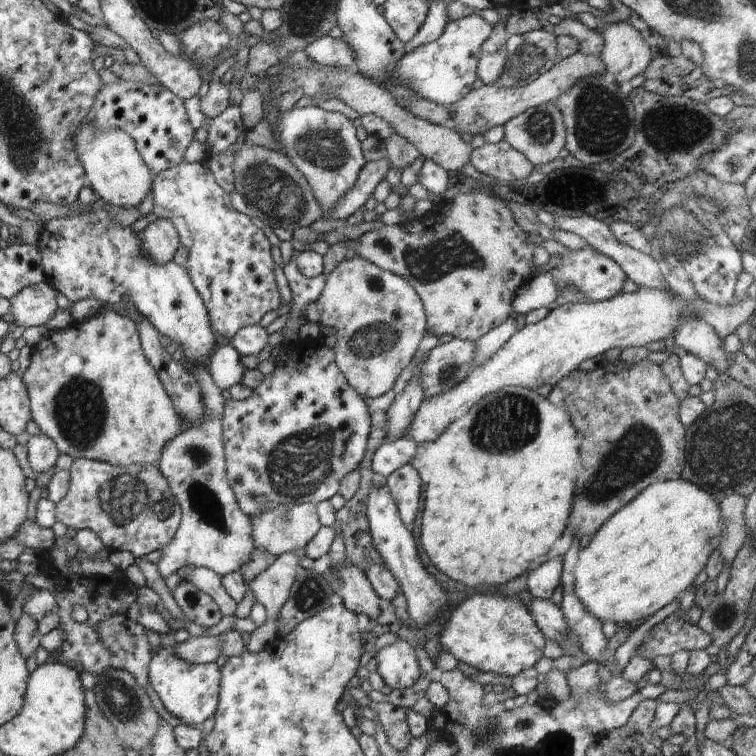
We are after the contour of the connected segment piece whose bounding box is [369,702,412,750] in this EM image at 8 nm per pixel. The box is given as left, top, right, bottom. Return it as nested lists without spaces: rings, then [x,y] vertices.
[[[371,702],[369,707],[373,711],[376,710],[388,738],[388,744],[392,744],[392,748],[396,750],[404,750],[412,738],[406,718],[408,710],[397,708],[388,702]]]

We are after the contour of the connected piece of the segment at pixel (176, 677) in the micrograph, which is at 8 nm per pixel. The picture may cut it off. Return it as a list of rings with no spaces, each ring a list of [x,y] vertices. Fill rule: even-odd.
[[[158,632],[158,635],[160,636],[159,650],[151,652],[150,665],[148,666],[149,683],[159,696],[164,708],[170,712],[170,714],[179,718],[181,725],[203,723],[211,716],[216,715],[218,710],[220,678],[222,678],[220,666],[217,666],[216,663],[192,664],[192,662],[180,660],[180,658],[174,656],[174,648],[176,648],[177,644],[174,633],[164,635],[162,632]]]

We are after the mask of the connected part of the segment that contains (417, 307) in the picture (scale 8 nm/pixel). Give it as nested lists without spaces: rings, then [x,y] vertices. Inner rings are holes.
[[[362,256],[342,260],[328,275],[322,295],[308,304],[306,317],[313,321],[327,321],[338,333],[334,346],[335,362],[348,384],[362,398],[382,396],[392,388],[415,357],[418,346],[427,333],[428,324],[424,306],[414,288],[396,274],[380,270],[378,266],[364,260]]]

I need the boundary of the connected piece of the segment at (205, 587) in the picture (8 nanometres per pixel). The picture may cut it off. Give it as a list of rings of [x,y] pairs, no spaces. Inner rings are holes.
[[[191,566],[187,572],[184,581],[208,594],[218,604],[224,617],[235,614],[237,603],[224,591],[220,577],[216,572],[202,566]]]

